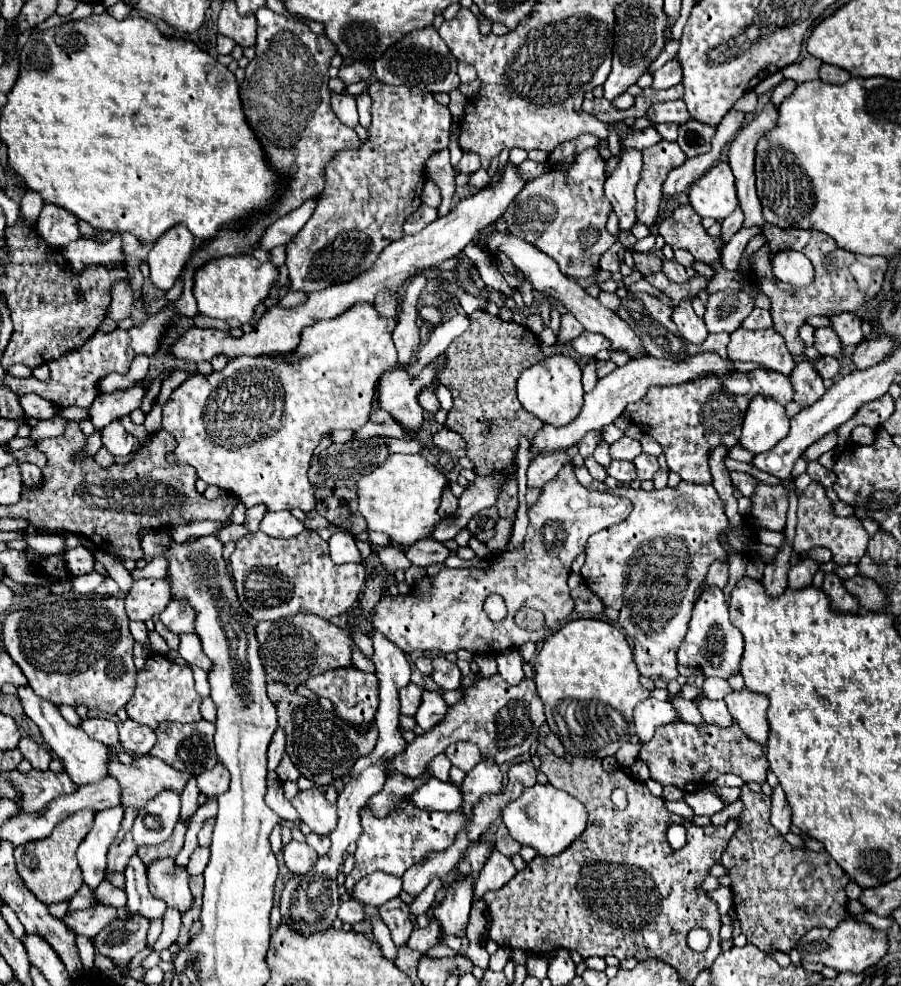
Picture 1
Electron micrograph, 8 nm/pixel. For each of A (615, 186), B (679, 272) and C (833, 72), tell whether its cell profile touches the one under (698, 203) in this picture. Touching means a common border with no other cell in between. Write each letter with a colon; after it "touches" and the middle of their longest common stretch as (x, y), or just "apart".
A: apart
B: apart
C: apart

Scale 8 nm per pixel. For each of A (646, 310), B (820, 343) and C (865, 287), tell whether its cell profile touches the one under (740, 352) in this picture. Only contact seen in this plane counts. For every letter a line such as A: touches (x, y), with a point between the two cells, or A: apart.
A: touches (727, 346)
B: apart
C: touches (783, 341)

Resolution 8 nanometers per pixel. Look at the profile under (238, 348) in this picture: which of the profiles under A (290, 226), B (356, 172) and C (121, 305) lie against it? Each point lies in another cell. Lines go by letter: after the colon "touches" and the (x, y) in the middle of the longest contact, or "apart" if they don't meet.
A: apart
B: touches (361, 272)
C: apart

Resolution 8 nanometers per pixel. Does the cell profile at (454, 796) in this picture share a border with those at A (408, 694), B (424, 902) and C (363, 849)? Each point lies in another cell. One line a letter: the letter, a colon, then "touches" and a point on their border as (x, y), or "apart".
A: apart
B: apart
C: touches (428, 809)

